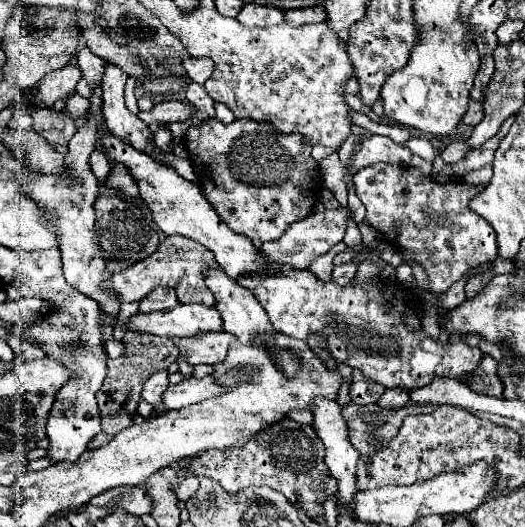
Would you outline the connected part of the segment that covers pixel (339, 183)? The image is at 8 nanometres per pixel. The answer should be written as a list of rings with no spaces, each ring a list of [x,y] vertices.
[[[337,152],[329,154],[327,158],[323,158],[319,166],[321,166],[321,174],[323,174],[323,180],[325,180],[325,186],[329,190],[333,190],[333,194],[339,200],[341,206],[347,206],[347,186],[343,182],[345,168],[341,166],[341,162],[337,158]]]

